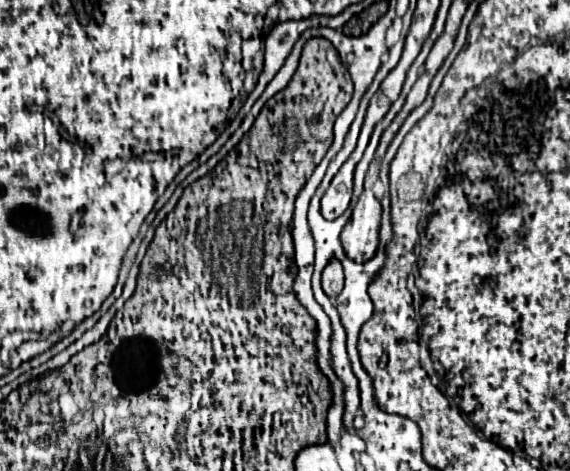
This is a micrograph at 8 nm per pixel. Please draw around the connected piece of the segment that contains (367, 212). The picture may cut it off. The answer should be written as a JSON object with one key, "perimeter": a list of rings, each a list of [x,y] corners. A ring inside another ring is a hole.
{"perimeter":[[[372,170],[372,176],[366,178],[366,188],[354,206],[352,222],[344,226],[340,242],[346,252],[346,256],[354,262],[366,262],[374,256],[378,248],[378,230],[380,230],[380,214],[382,206],[372,194],[374,180],[378,178],[378,172]]]}

